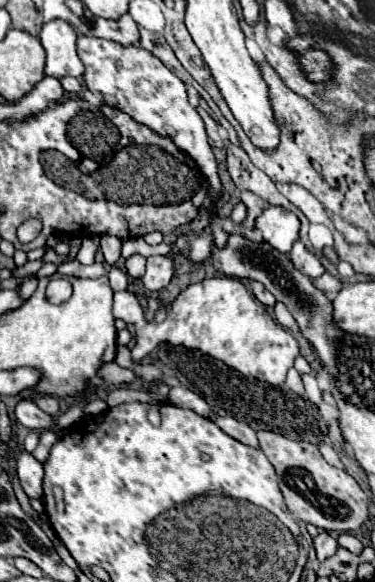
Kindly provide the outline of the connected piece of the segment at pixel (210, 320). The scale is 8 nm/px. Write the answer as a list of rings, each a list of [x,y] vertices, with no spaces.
[[[214,277],[186,287],[170,305],[162,323],[148,323],[138,299],[130,291],[114,293],[112,313],[136,327],[136,347],[132,349],[132,359],[136,363],[160,343],[168,341],[170,345],[184,345],[186,349],[198,349],[214,359],[220,359],[244,377],[252,375],[258,381],[282,385],[286,371],[294,365],[298,355],[296,339],[272,319],[266,307],[236,277]]]

